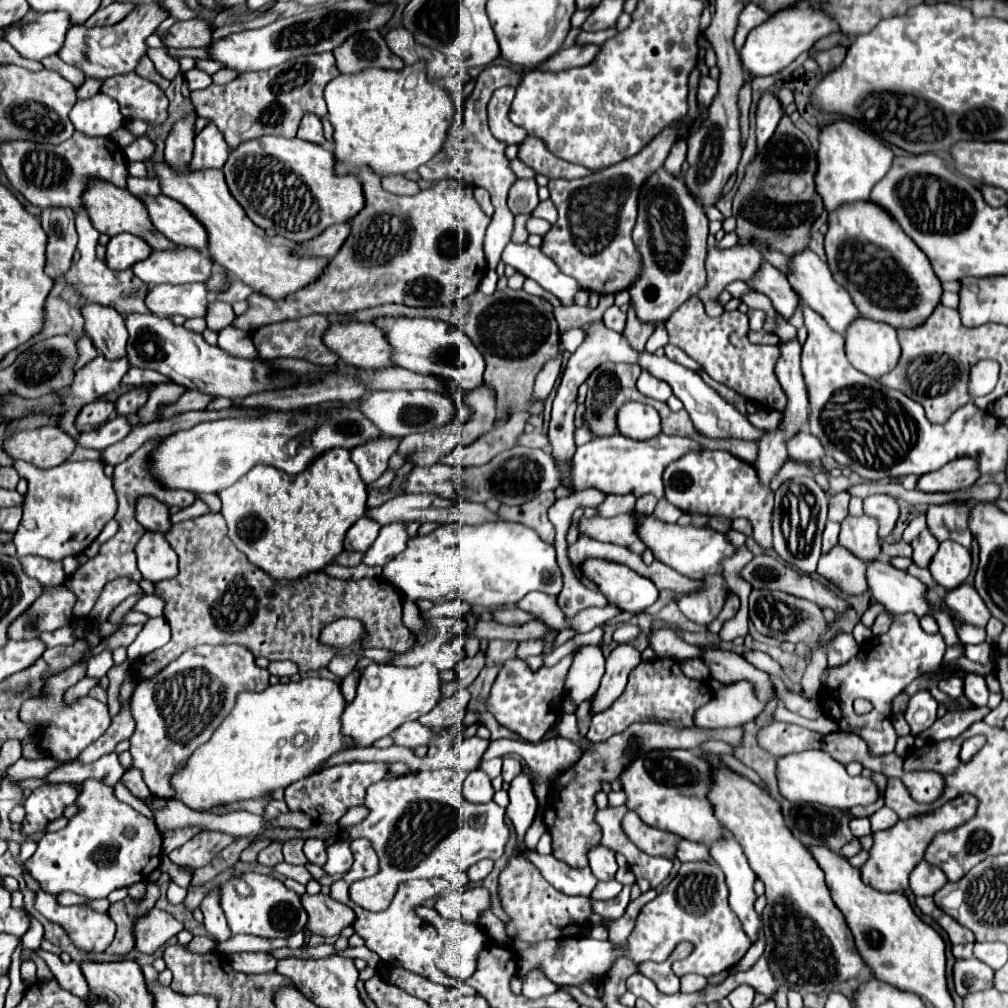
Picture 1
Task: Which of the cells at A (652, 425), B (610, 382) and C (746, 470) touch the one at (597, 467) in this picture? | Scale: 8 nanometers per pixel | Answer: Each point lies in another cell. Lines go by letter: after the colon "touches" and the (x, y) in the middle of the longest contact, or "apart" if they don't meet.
A: touches (639, 440)
B: touches (606, 436)
C: touches (670, 463)

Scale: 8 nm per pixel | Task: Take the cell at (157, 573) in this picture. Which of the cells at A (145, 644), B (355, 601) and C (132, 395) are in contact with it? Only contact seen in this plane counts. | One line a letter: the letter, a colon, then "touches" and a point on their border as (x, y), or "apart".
A: apart
B: touches (177, 560)
C: apart

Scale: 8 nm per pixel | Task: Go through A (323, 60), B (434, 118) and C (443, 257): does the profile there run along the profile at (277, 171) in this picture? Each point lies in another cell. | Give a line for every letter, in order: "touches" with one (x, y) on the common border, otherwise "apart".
A: touches (263, 136)
B: touches (334, 166)
C: touches (363, 197)

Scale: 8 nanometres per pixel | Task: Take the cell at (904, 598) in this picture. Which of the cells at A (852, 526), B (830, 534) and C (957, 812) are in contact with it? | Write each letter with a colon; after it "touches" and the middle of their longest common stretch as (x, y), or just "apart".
A: touches (874, 560)
B: apart
C: apart

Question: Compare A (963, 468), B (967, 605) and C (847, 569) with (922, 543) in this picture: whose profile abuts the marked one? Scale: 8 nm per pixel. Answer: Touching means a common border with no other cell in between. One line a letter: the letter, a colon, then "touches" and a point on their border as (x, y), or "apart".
A: apart
B: apart
C: apart

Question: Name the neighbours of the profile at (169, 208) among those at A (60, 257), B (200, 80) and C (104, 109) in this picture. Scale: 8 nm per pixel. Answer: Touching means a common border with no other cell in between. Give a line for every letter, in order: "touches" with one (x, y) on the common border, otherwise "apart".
A: apart
B: apart
C: apart

